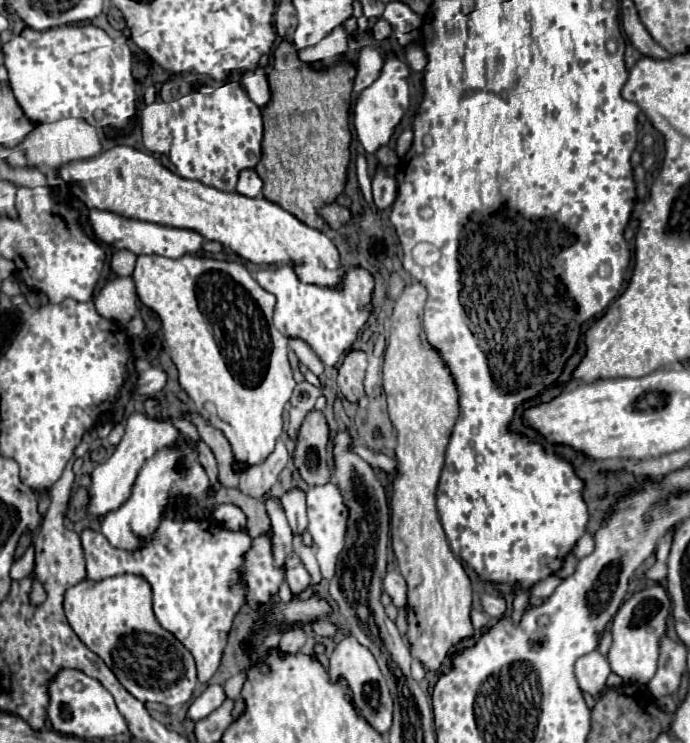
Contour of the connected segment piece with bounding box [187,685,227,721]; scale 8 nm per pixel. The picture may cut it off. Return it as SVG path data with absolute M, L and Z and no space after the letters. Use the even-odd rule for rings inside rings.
M209 685L189 707L187 717L193 721L199 721L203 717L207 717L209 713L213 713L215 709L221 707L221 703L227 699L223 685Z

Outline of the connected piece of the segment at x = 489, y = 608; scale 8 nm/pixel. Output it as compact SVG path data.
M483 595L481 603L483 603L483 611L495 619L501 619L507 613L507 605L501 595Z

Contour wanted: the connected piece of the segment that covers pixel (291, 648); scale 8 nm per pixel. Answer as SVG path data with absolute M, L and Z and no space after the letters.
M295 627L295 631L287 631L287 635L281 637L281 643L279 643L279 653L285 657L285 655L295 655L303 643L305 643L305 637L307 637L307 631L303 631L303 627Z

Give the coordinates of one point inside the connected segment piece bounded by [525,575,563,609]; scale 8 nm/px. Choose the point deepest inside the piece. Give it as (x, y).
(546, 588)

